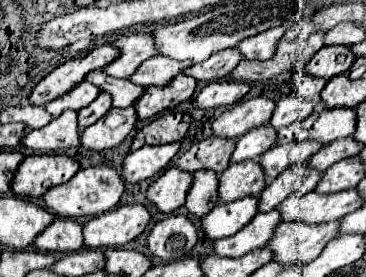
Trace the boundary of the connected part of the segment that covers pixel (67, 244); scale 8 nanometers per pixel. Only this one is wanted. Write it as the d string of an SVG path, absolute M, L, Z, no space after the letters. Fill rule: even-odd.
M69 218L53 220L33 242L41 252L77 252L83 248L81 226Z

